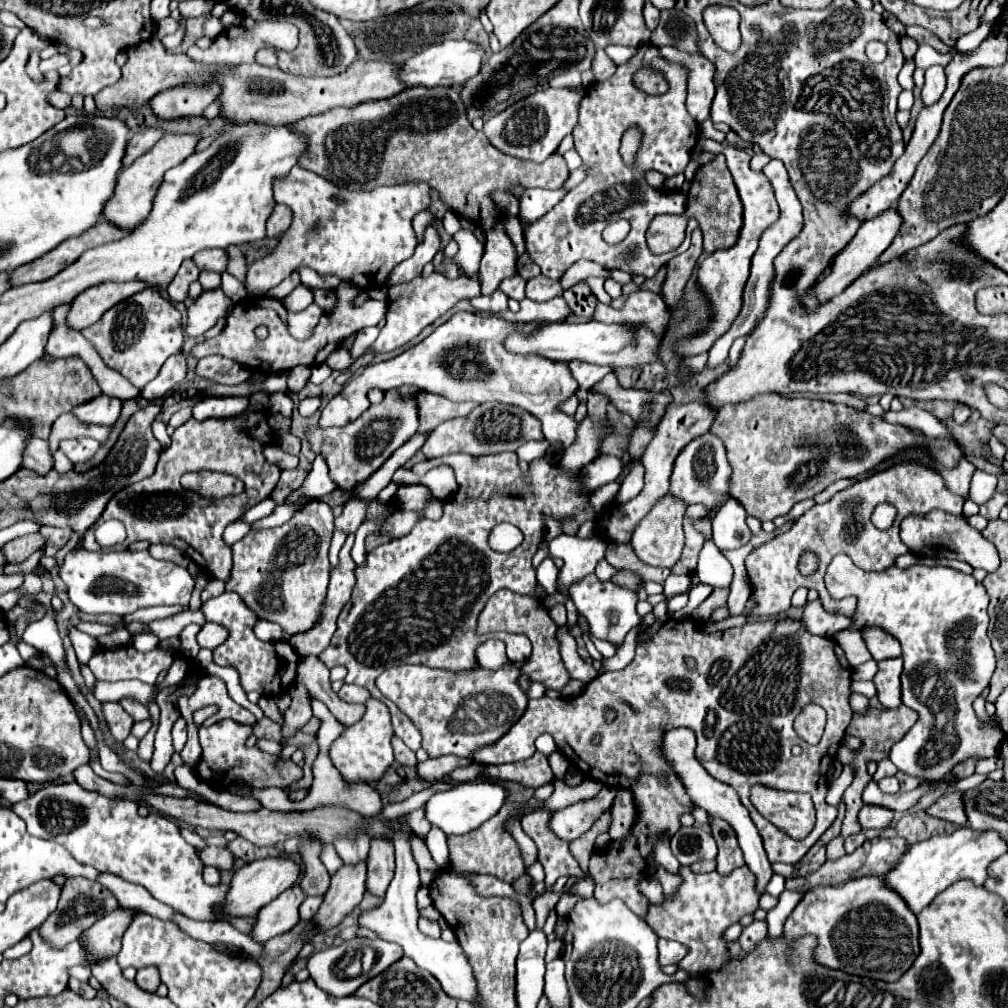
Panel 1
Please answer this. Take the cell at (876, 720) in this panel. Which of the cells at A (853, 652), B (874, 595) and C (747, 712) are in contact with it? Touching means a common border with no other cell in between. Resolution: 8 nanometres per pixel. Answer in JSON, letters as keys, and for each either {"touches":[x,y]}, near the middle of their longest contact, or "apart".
{"A":"apart","B":{"touches":[908,729]},"C":{"touches":[849,723]}}

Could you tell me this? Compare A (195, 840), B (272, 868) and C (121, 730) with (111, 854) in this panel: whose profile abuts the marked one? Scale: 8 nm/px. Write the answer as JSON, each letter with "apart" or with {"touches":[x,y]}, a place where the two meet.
{"A":{"touches":[186,840]},"B":{"touches":[224,897]},"C":"apart"}

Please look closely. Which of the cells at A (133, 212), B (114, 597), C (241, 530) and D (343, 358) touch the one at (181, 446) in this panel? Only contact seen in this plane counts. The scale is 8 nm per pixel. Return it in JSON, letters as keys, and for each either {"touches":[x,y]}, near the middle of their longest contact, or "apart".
{"A":"apart","B":{"touches":[119,549]},"C":{"touches":[224,531]},"D":"apart"}

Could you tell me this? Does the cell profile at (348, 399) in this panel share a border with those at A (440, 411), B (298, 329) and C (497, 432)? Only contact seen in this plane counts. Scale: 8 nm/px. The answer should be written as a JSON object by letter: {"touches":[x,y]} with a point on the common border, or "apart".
{"A":{"touches":[447,398]},"B":"apart","C":{"touches":[519,407]}}

